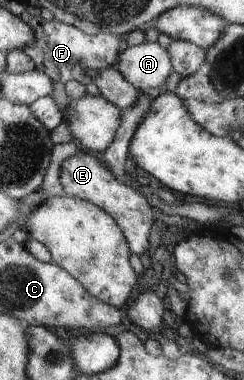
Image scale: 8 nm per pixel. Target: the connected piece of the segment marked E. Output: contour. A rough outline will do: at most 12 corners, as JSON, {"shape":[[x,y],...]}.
{"shape":[[77,151],[65,158],[65,196],[102,208],[131,252],[149,246],[155,220],[143,193],[105,163]]}

